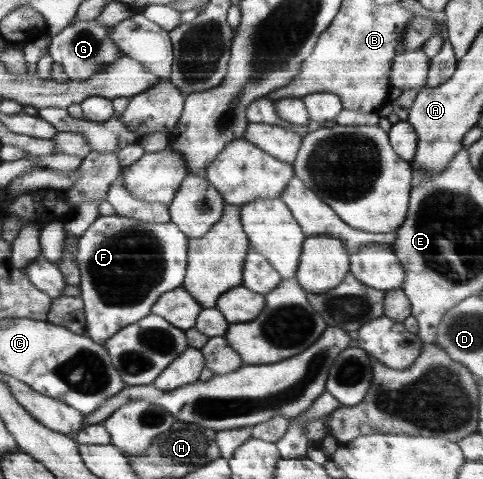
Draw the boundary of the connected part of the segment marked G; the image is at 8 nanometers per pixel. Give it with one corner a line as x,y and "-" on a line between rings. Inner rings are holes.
80,20
68,26
61,33
50,37
48,52
54,63
62,65
63,71
74,80
86,80
99,73
106,65
124,56
120,46
110,39
110,27
95,20

